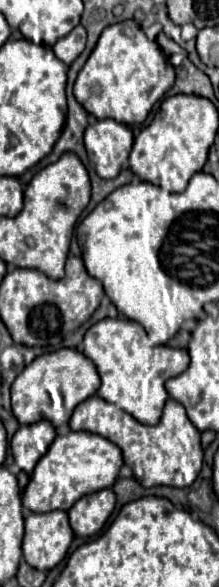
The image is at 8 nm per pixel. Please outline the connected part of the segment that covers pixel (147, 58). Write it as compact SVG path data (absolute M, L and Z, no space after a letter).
M125 20L103 30L95 50L77 76L73 94L77 102L99 120L111 118L121 124L141 124L173 82L175 70L167 54L157 42L149 40L133 20Z

